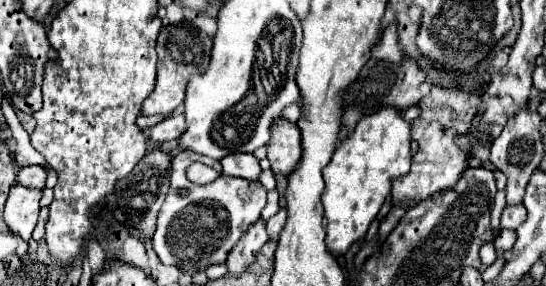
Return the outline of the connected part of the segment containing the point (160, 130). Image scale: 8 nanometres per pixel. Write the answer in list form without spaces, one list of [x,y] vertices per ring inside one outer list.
[[[175,111],[173,117],[169,117],[167,121],[151,127],[151,129],[145,129],[147,137],[161,143],[161,141],[171,141],[171,139],[177,139],[177,135],[181,135],[181,131],[185,131],[185,117],[183,117],[183,111]]]

